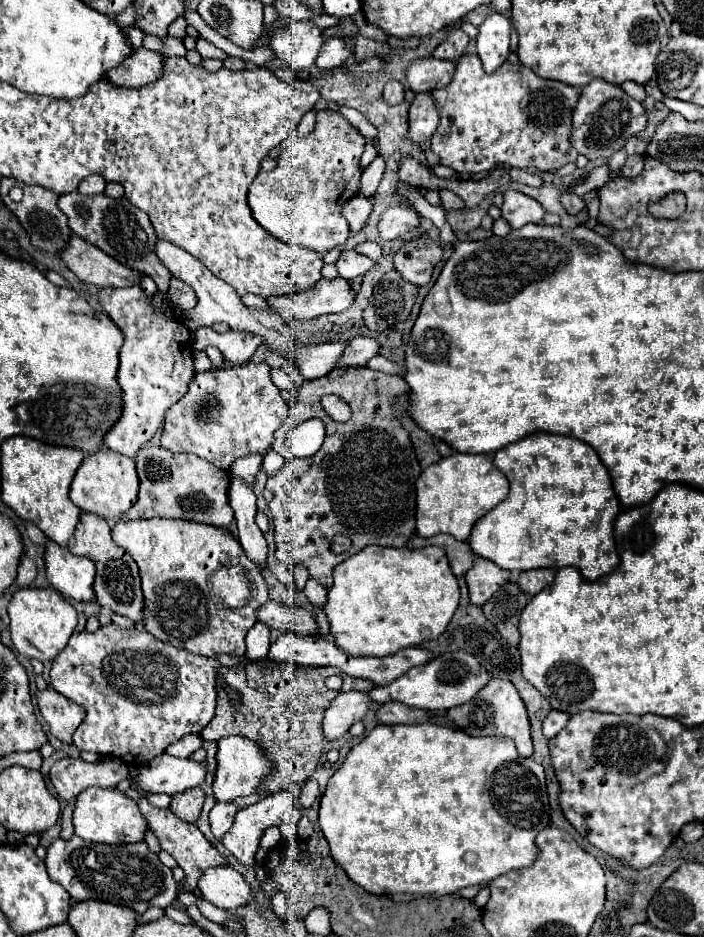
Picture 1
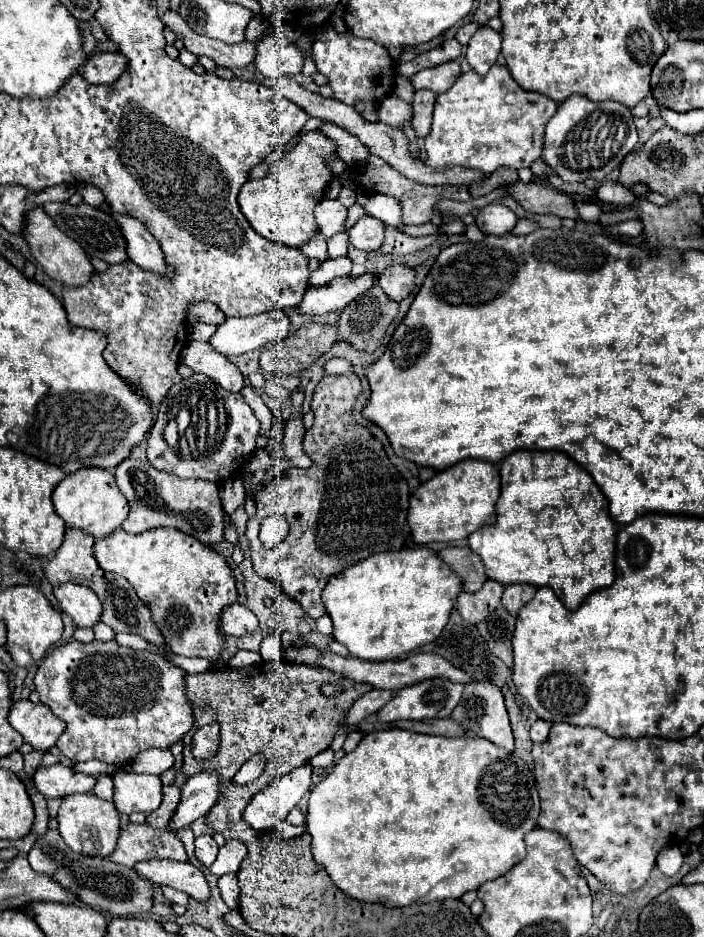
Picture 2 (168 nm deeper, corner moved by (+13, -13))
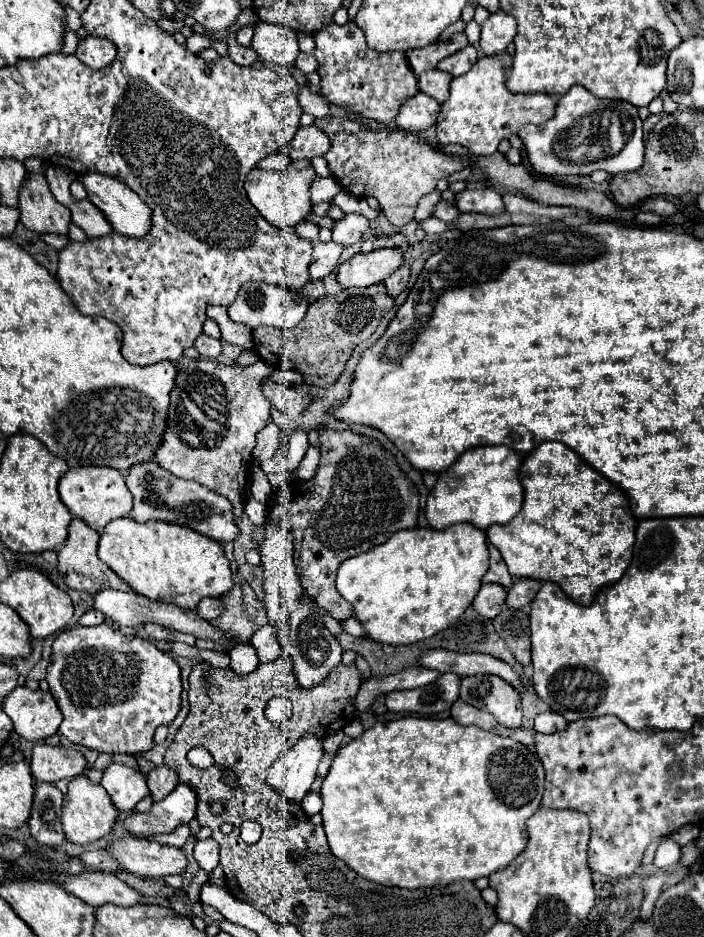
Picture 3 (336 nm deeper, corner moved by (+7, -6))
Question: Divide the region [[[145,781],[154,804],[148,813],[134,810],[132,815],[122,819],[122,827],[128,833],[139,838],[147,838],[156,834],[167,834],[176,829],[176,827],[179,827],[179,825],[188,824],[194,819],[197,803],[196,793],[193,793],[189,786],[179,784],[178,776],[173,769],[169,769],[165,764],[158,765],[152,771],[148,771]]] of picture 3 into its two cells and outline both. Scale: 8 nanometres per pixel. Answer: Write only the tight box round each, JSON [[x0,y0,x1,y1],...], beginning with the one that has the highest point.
[[145,765,179,802],[122,784,196,838]]

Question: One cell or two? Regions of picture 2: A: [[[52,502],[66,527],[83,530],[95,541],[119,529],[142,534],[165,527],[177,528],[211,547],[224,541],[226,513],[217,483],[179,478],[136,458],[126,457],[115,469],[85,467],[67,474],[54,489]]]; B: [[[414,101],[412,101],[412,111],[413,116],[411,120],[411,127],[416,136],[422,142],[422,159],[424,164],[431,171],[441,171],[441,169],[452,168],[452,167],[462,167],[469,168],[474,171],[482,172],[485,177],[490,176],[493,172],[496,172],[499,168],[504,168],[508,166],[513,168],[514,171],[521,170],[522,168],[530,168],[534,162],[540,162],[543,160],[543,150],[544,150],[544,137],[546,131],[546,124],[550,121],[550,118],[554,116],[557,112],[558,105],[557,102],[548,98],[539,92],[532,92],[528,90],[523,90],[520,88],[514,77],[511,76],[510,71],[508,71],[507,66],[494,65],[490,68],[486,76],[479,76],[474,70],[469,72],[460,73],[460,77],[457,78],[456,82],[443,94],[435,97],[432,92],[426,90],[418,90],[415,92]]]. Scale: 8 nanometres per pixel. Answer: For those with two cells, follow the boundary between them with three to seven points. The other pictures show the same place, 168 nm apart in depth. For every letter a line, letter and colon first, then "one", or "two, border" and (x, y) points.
A: two, border (113, 469), (115, 483), (128, 505), (128, 513), (121, 524), (121, 528)
B: two, border (436, 97), (433, 103), (429, 133), (420, 140)

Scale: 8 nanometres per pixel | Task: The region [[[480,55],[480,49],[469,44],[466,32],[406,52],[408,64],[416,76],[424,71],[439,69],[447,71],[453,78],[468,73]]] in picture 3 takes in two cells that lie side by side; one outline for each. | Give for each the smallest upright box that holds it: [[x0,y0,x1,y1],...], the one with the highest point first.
[[406,32,469,76],[437,44,480,77]]

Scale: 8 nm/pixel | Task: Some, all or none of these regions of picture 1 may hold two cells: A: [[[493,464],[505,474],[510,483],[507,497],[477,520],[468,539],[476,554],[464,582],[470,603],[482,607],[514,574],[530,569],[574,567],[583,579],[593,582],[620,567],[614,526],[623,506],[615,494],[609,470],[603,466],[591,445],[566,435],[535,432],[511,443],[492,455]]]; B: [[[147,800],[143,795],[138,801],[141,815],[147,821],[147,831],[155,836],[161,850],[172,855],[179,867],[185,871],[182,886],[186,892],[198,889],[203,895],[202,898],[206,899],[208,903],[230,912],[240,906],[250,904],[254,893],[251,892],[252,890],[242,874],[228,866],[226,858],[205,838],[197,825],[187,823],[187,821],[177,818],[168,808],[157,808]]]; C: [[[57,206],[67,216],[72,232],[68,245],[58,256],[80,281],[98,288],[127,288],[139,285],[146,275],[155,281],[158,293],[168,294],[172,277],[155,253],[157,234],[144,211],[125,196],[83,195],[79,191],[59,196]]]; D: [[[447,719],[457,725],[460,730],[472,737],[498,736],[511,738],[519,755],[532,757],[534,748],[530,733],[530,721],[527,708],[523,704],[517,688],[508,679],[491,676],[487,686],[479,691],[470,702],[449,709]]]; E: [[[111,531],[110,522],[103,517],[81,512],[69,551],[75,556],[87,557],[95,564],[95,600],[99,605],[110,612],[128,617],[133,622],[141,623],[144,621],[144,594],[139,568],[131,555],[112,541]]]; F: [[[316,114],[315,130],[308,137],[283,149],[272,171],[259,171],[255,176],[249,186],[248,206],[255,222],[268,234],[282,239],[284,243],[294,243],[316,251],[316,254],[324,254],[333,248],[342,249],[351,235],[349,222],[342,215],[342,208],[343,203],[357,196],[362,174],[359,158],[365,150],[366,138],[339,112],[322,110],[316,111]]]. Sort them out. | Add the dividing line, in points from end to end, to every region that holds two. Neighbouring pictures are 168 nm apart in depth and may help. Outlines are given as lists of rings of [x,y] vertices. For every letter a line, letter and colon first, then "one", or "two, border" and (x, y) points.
A: two, border (476, 556), (482, 556), (491, 560), (499, 566), (508, 569), (513, 574)
B: two, border (227, 865), (209, 866), (196, 880), (197, 888)
C: two, border (72, 233), (75, 232), (112, 258), (143, 275)
D: one
E: one
F: one

